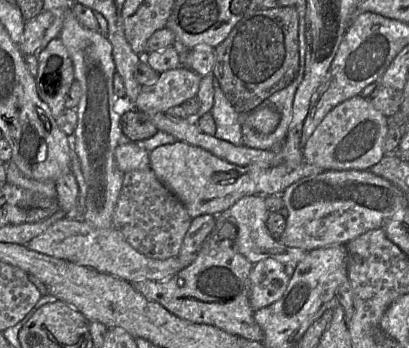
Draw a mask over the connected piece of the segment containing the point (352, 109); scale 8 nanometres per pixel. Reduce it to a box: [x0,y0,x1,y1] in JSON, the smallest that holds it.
[303,95,388,170]

